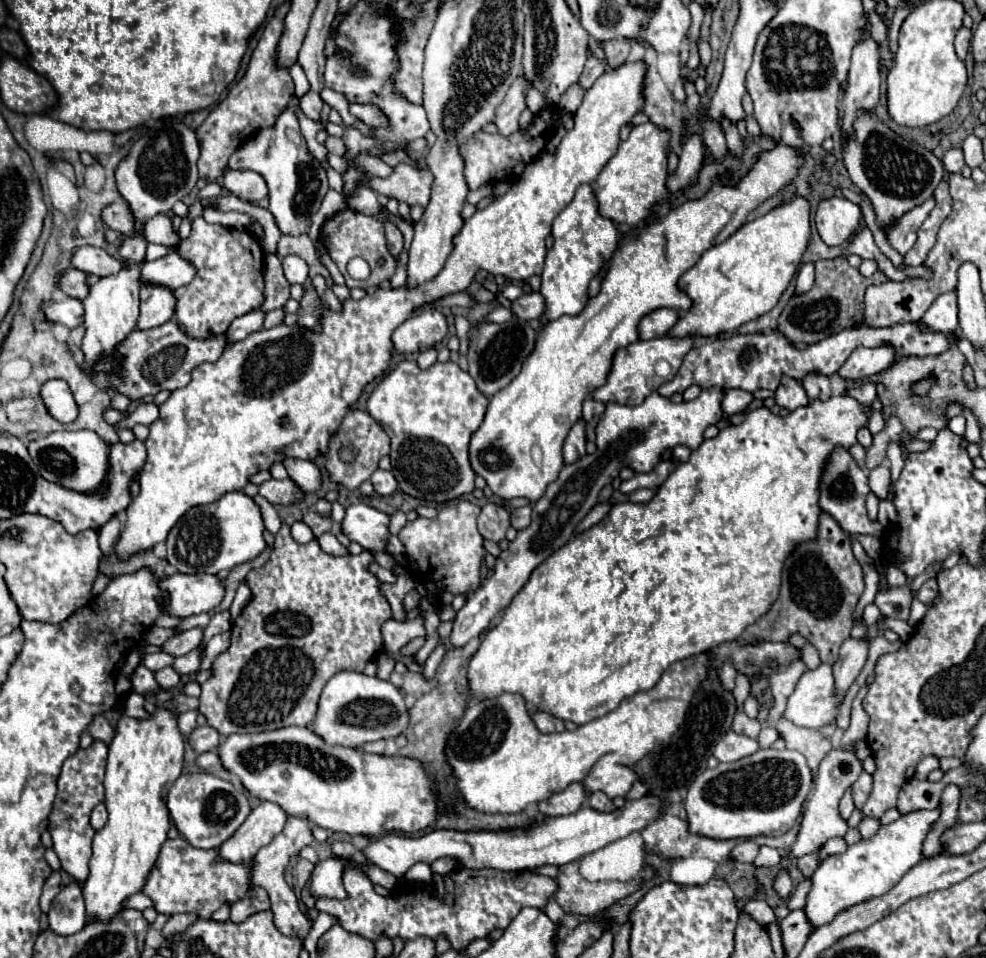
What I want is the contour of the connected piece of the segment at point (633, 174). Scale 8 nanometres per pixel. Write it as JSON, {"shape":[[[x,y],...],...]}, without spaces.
{"shape":[[[651,123],[633,127],[629,137],[619,143],[617,153],[607,161],[595,181],[593,193],[599,205],[599,213],[615,223],[641,225],[643,217],[647,217],[647,209],[651,209],[655,201],[663,201],[663,197],[667,197],[667,149],[669,131],[661,131]]]}

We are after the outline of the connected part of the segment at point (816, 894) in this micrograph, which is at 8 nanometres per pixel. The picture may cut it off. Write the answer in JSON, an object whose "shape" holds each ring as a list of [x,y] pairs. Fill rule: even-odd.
{"shape":[[[939,809],[913,811],[907,815],[901,815],[895,823],[879,827],[873,837],[861,839],[859,843],[849,845],[845,853],[829,855],[821,863],[817,873],[813,873],[809,879],[811,889],[807,893],[805,915],[811,927],[817,929],[829,923],[839,911],[887,893],[903,877],[903,873],[911,869],[911,865],[917,865],[923,859],[921,845],[933,821],[937,821],[937,817],[939,817]]]}

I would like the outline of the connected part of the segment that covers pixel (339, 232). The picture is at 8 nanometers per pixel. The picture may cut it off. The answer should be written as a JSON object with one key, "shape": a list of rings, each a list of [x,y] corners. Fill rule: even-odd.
{"shape":[[[351,209],[351,213],[347,213],[347,217],[343,217],[343,221],[339,221],[339,229],[335,229],[335,237],[331,237],[331,259],[335,261],[335,265],[339,267],[339,271],[343,273],[345,277],[345,285],[349,289],[353,287],[361,287],[361,289],[367,289],[371,285],[381,285],[383,281],[391,279],[391,275],[395,273],[395,259],[391,257],[391,253],[387,251],[387,241],[385,241],[385,233],[383,233],[383,225],[379,219],[373,219],[373,217],[367,217],[363,213],[357,213]],[[353,257],[363,257],[369,267],[371,267],[371,277],[365,279],[365,281],[357,281],[357,279],[351,279],[349,273],[347,273],[347,263],[349,259]],[[383,259],[383,267],[377,265],[377,261]]]}

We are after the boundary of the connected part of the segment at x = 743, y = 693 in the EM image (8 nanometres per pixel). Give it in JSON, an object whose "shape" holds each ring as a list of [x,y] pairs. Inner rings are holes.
{"shape":[[[739,673],[737,679],[735,679],[735,689],[733,689],[733,695],[735,695],[735,699],[737,699],[737,709],[743,709],[743,701],[745,701],[747,695],[749,695],[749,687],[751,687],[749,677],[743,675],[743,673]]]}

